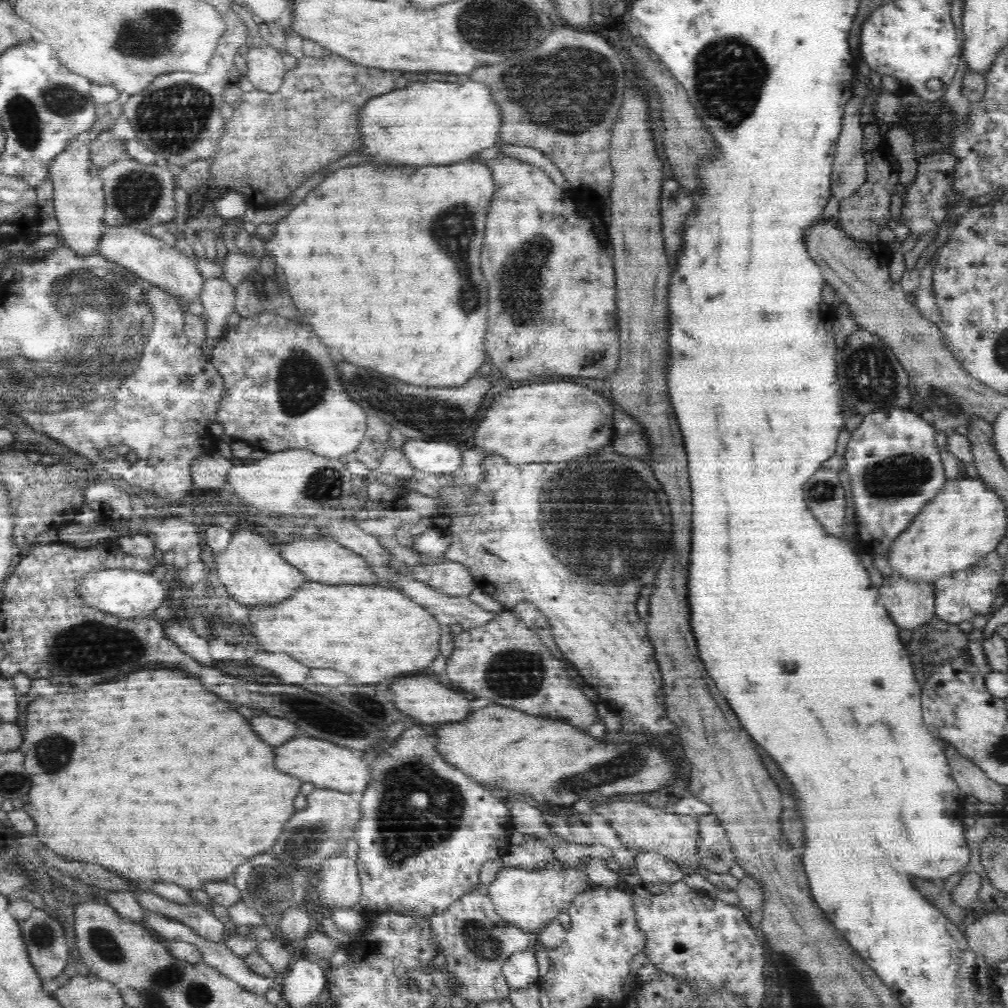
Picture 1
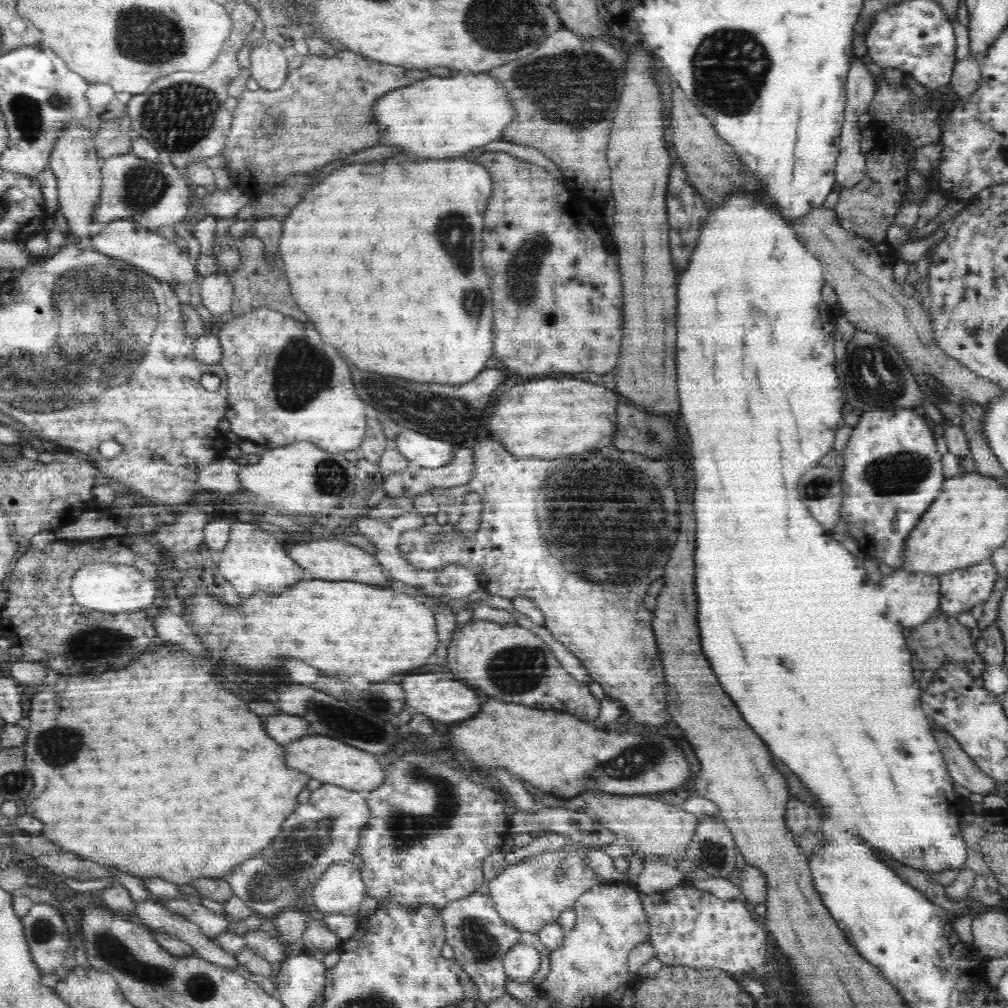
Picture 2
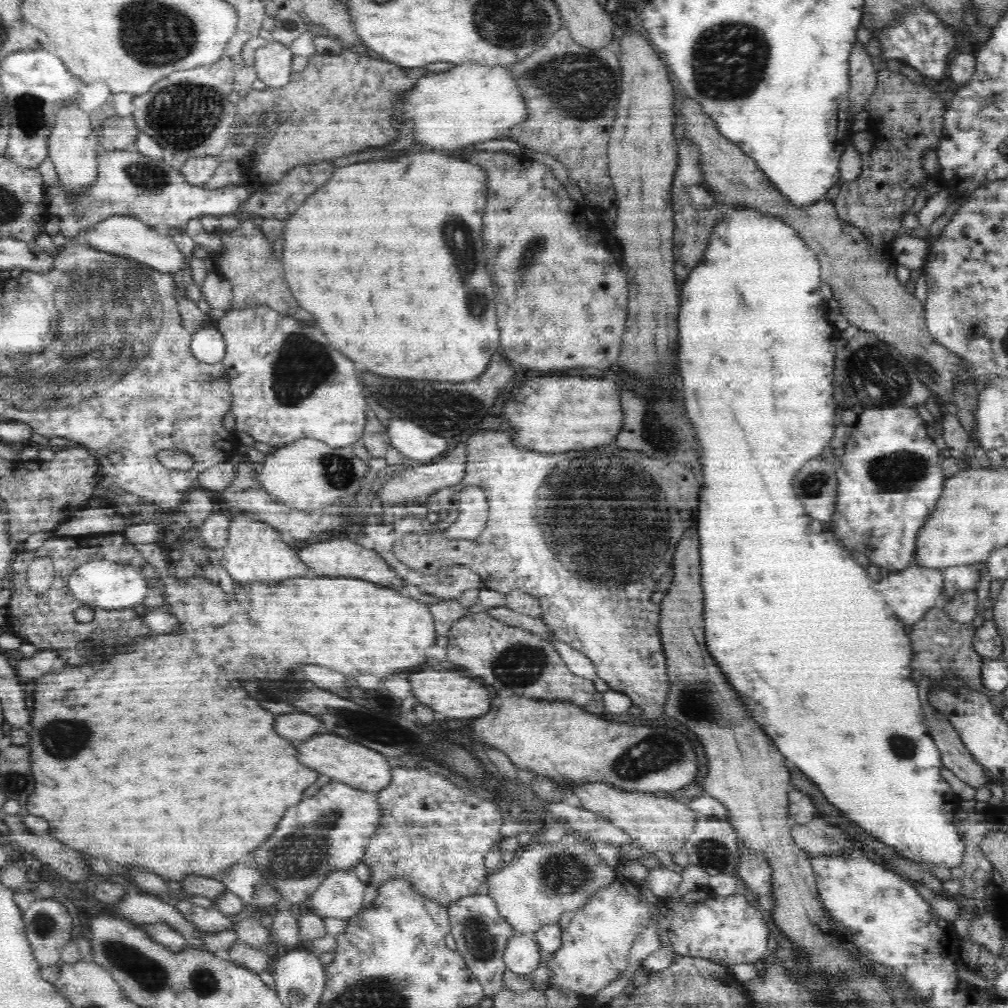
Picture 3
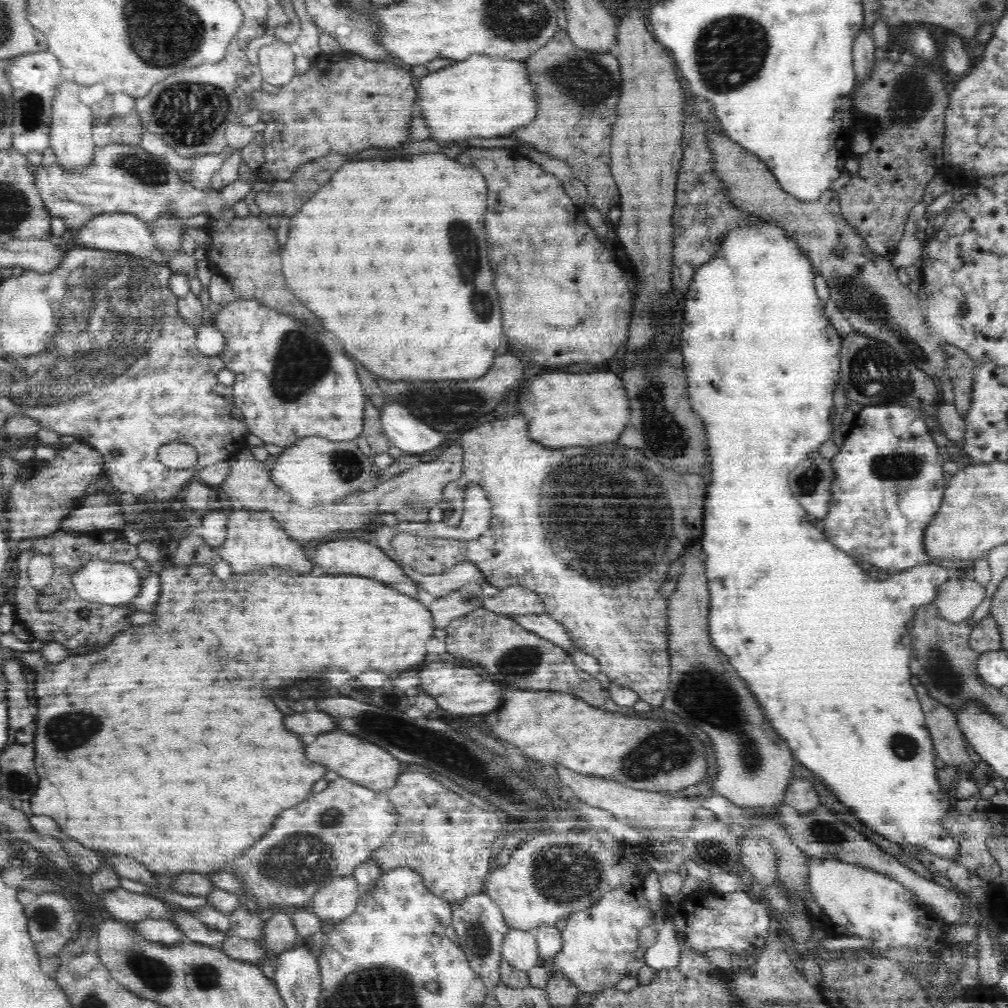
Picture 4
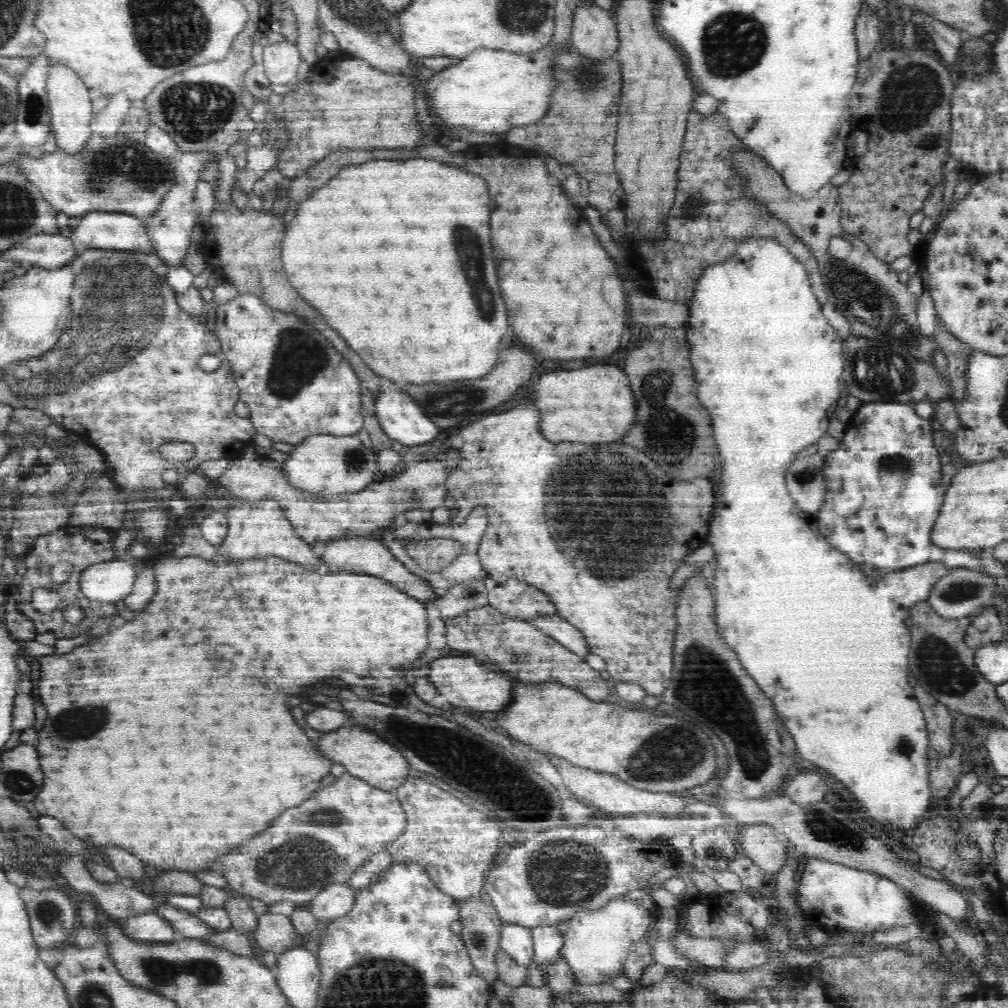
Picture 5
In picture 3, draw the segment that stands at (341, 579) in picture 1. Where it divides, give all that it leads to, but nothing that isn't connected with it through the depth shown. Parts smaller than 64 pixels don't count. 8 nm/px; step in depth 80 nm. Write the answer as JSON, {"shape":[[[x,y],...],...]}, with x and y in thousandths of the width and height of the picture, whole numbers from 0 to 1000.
{"shape":[[[349,533],[347,534],[329,534],[329,536],[323,536],[323,538],[312,538],[310,542],[308,540],[302,540],[304,544],[300,544],[300,548],[297,548],[300,558],[304,558],[304,562],[307,562],[312,565],[312,571],[330,570],[331,572],[347,572],[355,574],[363,574],[369,578],[381,582],[387,582],[389,585],[402,588],[402,581],[404,577],[394,570],[394,566],[382,557],[381,554],[371,545],[362,545],[358,541],[355,541]]]}

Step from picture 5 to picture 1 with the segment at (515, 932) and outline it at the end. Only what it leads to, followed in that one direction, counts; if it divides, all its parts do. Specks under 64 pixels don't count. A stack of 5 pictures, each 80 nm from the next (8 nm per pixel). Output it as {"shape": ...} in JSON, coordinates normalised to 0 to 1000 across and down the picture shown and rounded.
{"shape":[[[530,941],[514,944],[502,952],[498,967],[507,982],[517,982],[533,978],[536,972],[534,952]]]}

